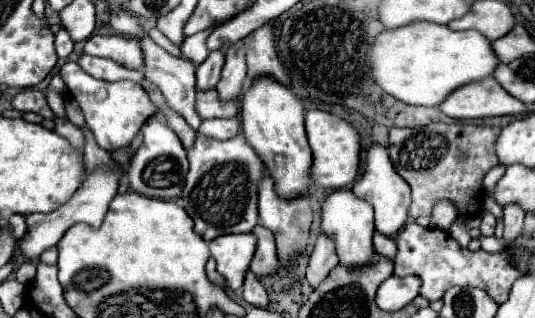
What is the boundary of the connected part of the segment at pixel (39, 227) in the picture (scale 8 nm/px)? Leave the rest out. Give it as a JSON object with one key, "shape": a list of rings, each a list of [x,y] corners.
{"shape":[[[97,168],[83,184],[81,188],[73,194],[73,198],[69,202],[65,202],[63,206],[59,206],[57,210],[49,212],[49,214],[29,214],[27,216],[27,232],[19,244],[21,248],[21,254],[31,260],[31,262],[37,262],[39,256],[53,248],[61,238],[63,234],[73,226],[73,224],[79,224],[79,222],[85,222],[93,228],[99,228],[105,214],[107,214],[107,208],[109,208],[109,202],[111,198],[117,194],[117,188],[119,188],[119,178],[121,178],[121,172],[113,172],[113,170],[107,170],[107,168]]]}

